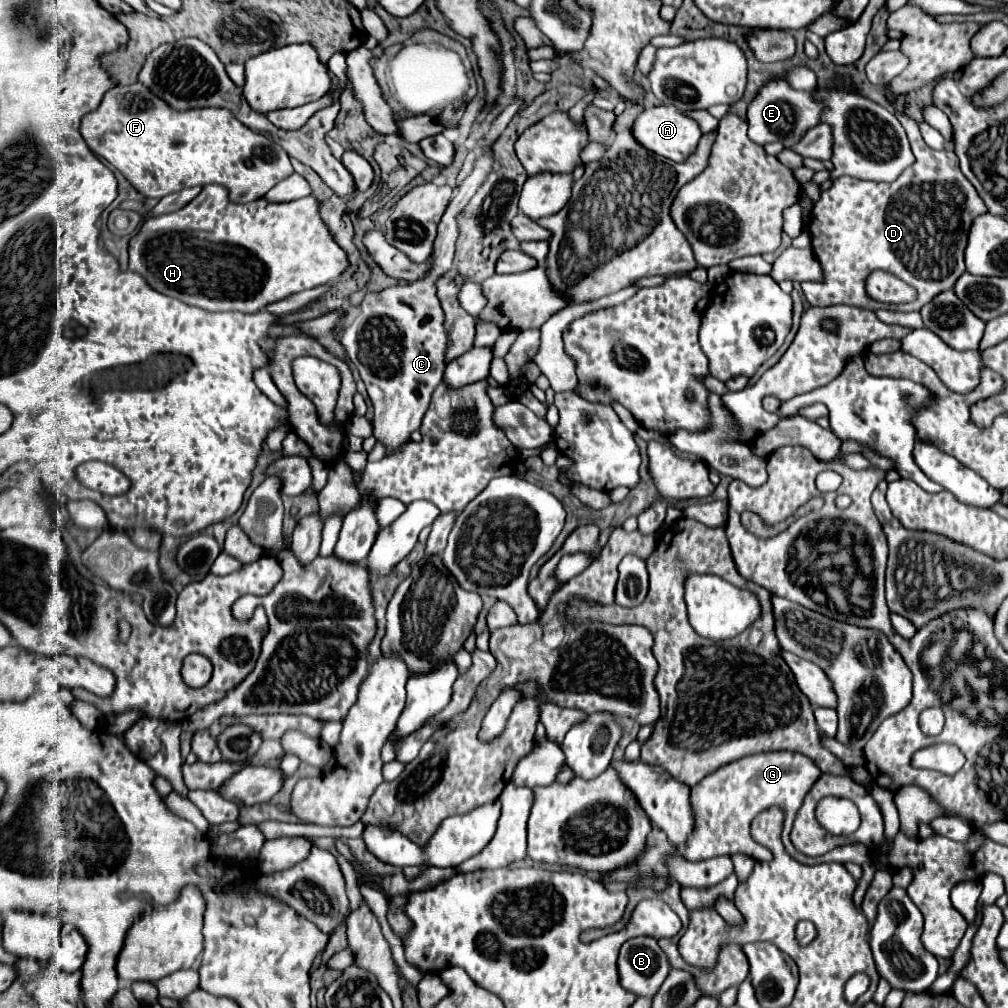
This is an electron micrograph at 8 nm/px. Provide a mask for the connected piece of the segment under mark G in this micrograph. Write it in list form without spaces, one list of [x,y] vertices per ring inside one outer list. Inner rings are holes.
[[[761,752],[745,756],[737,762],[725,764],[723,768],[705,776],[691,788],[693,808],[693,830],[685,844],[687,860],[707,860],[723,854],[747,854],[753,860],[769,860],[771,850],[753,840],[751,822],[757,814],[767,808],[783,808],[785,820],[793,820],[805,794],[813,782],[821,776],[821,770],[799,752]]]

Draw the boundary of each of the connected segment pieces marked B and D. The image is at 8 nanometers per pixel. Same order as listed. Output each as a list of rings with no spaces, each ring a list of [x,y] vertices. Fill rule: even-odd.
[[[651,936],[627,940],[621,946],[617,966],[621,986],[643,998],[653,998],[671,970],[667,956]]]
[[[897,110],[895,116],[901,120],[907,132],[911,150],[915,154],[915,162],[905,172],[901,172],[897,180],[889,184],[871,182],[871,180],[867,182],[867,180],[853,178],[853,176],[841,176],[831,184],[831,188],[821,192],[821,198],[811,210],[811,222],[809,222],[811,246],[825,274],[823,284],[815,284],[815,282],[801,284],[803,294],[811,306],[847,304],[847,306],[871,308],[871,310],[879,310],[879,308],[899,310],[899,312],[919,310],[921,306],[931,302],[939,292],[953,288],[955,280],[965,272],[963,252],[967,246],[967,232],[975,216],[987,212],[987,206],[977,196],[973,184],[961,174],[959,160],[955,158],[953,150],[929,148],[925,142],[921,142],[917,122],[909,118],[905,110]],[[875,270],[883,270],[883,272],[897,276],[899,280],[903,280],[905,284],[917,290],[917,298],[909,304],[883,304],[883,302],[869,298],[865,286],[867,286],[869,274]]]

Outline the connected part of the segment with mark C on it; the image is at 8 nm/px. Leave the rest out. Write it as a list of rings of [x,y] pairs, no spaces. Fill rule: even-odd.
[[[491,152],[477,160],[471,176],[463,182],[457,196],[449,202],[447,212],[439,222],[433,254],[429,258],[431,270],[427,272],[427,276],[413,282],[389,286],[375,294],[367,294],[359,306],[359,314],[343,330],[341,344],[345,346],[351,362],[355,364],[367,386],[367,394],[375,408],[373,434],[377,440],[387,444],[387,454],[393,454],[403,442],[409,440],[409,434],[419,428],[421,418],[429,408],[431,394],[441,384],[445,370],[443,354],[447,346],[447,334],[443,330],[443,310],[435,296],[435,280],[443,272],[451,270],[455,240],[459,234],[455,214],[459,214],[473,198],[489,170]]]

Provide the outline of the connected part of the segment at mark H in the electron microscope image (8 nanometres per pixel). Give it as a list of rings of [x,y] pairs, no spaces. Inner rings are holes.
[[[209,184],[185,208],[147,218],[141,230],[129,240],[131,272],[141,274],[153,290],[203,310],[259,312],[271,302],[335,280],[345,268],[347,256],[333,242],[319,218],[319,202],[313,196],[281,204],[267,202],[265,198],[249,204],[233,204],[223,186]]]

